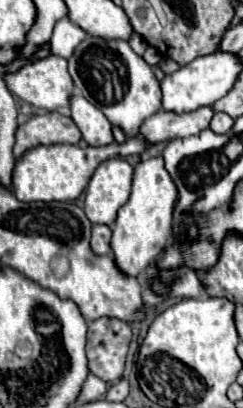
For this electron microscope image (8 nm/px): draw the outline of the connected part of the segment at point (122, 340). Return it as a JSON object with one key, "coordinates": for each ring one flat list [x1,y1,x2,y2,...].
{"coordinates":[[100,317,88,327,88,367,106,383,114,383,126,365,132,329,126,321,114,317]]}

